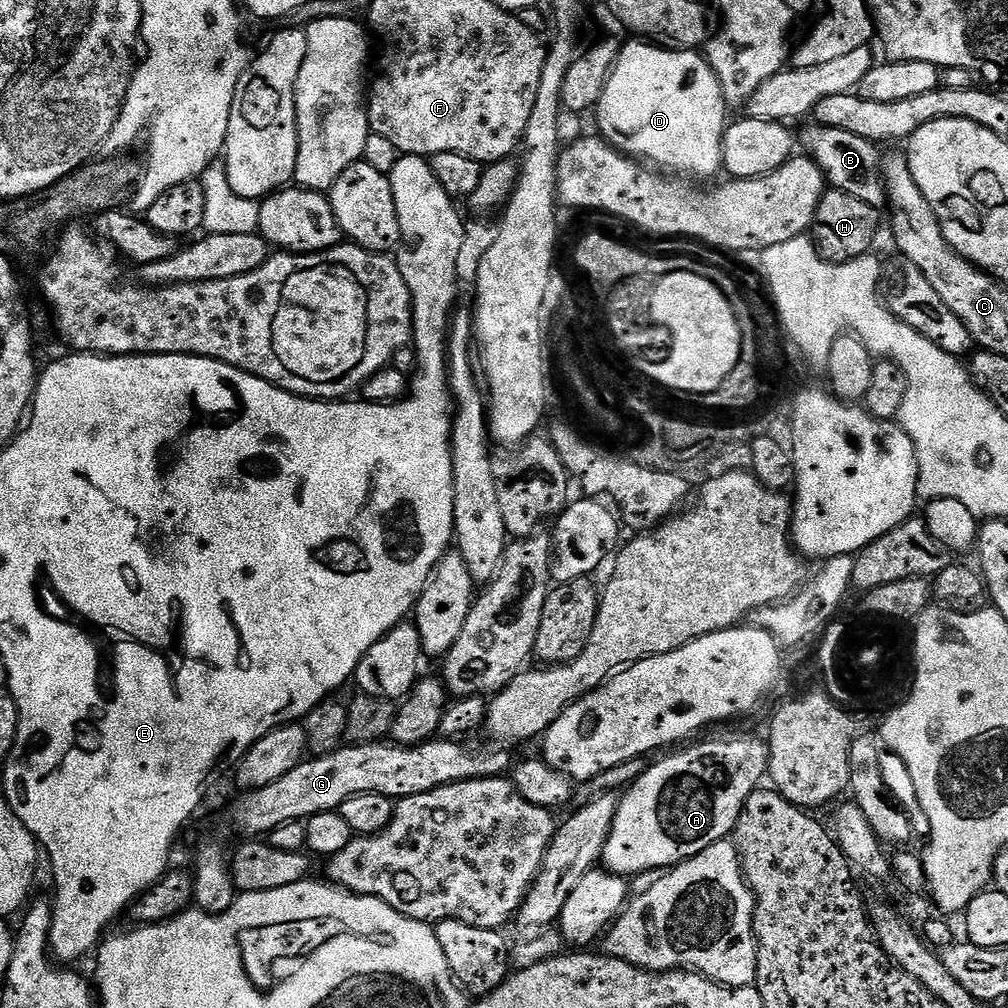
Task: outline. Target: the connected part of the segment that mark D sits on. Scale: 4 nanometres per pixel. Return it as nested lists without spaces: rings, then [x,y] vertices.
[[[652,42],[636,43],[640,44],[623,45],[615,68],[605,82],[599,103],[594,108],[594,117],[600,123],[599,135],[624,155],[641,162],[651,162],[660,170],[677,168],[680,171],[677,173],[688,178],[712,176],[716,171],[719,173],[722,168],[726,105],[722,86],[707,59],[696,50],[673,50]]]

